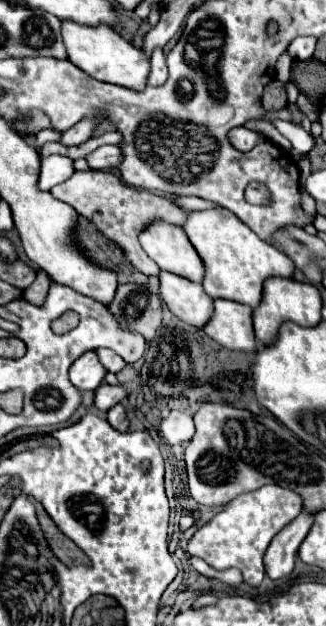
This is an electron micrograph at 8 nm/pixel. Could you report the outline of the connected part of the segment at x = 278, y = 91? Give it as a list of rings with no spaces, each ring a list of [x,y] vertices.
[[[271,81],[265,87],[263,93],[263,107],[265,111],[279,111],[287,105],[287,91],[285,91],[285,83],[283,81]]]

